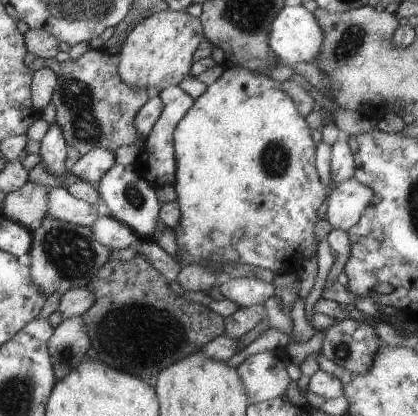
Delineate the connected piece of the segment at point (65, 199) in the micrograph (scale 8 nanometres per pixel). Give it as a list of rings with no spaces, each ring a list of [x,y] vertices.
[[[65,185],[49,188],[49,208],[46,216],[79,226],[91,226],[104,210],[97,204],[74,197]]]

